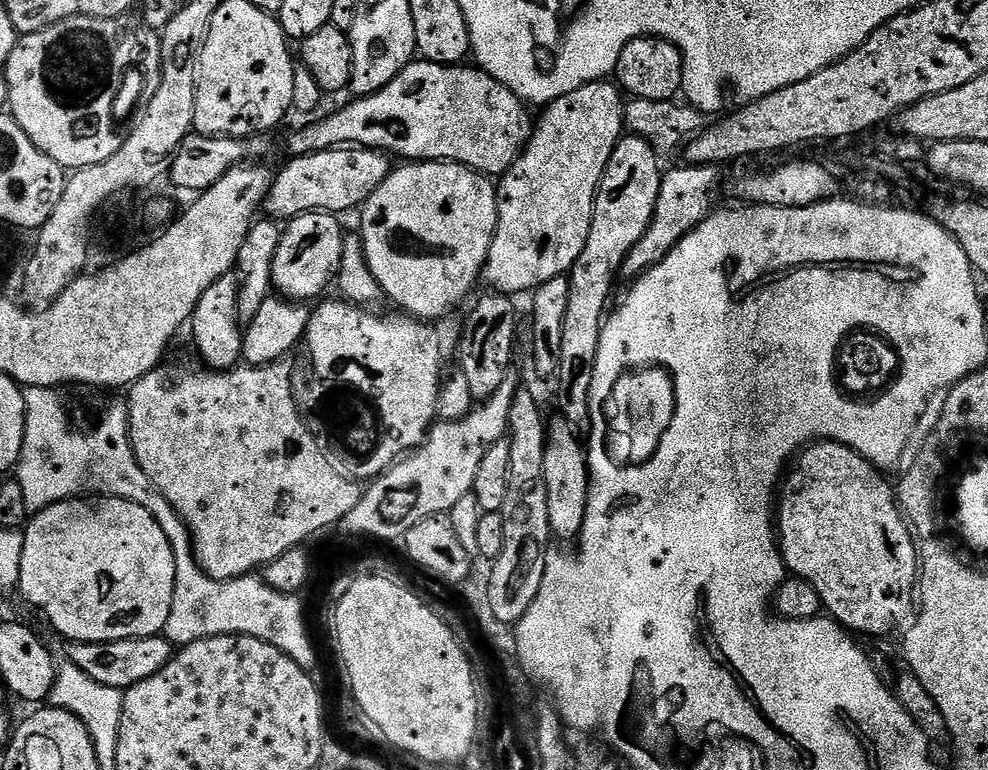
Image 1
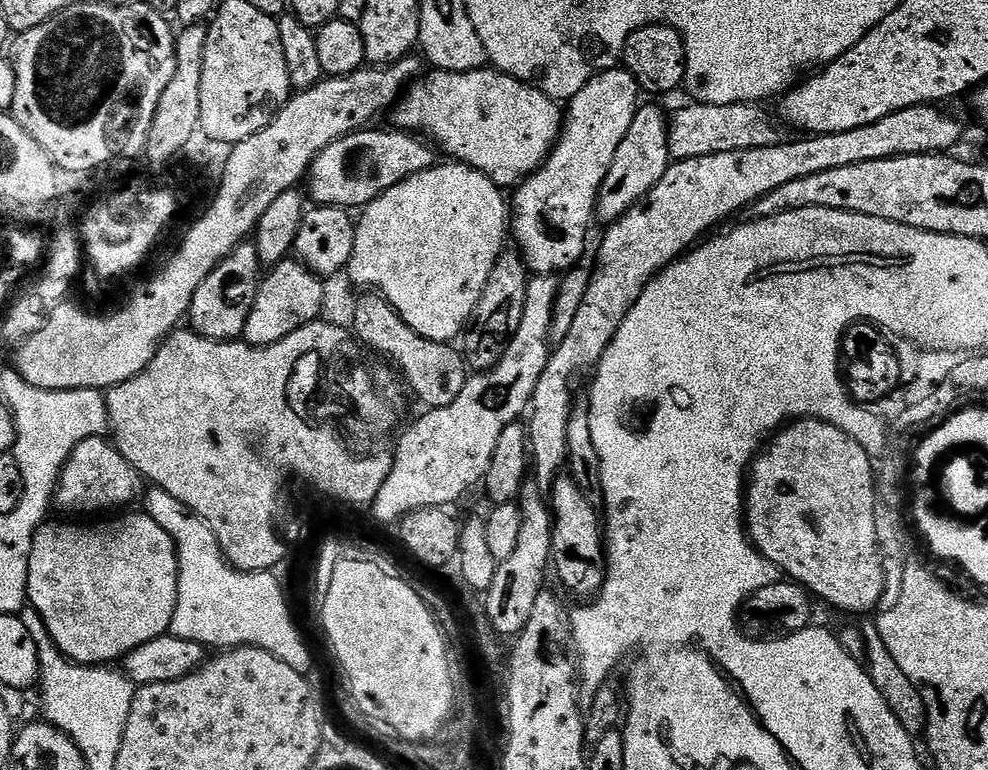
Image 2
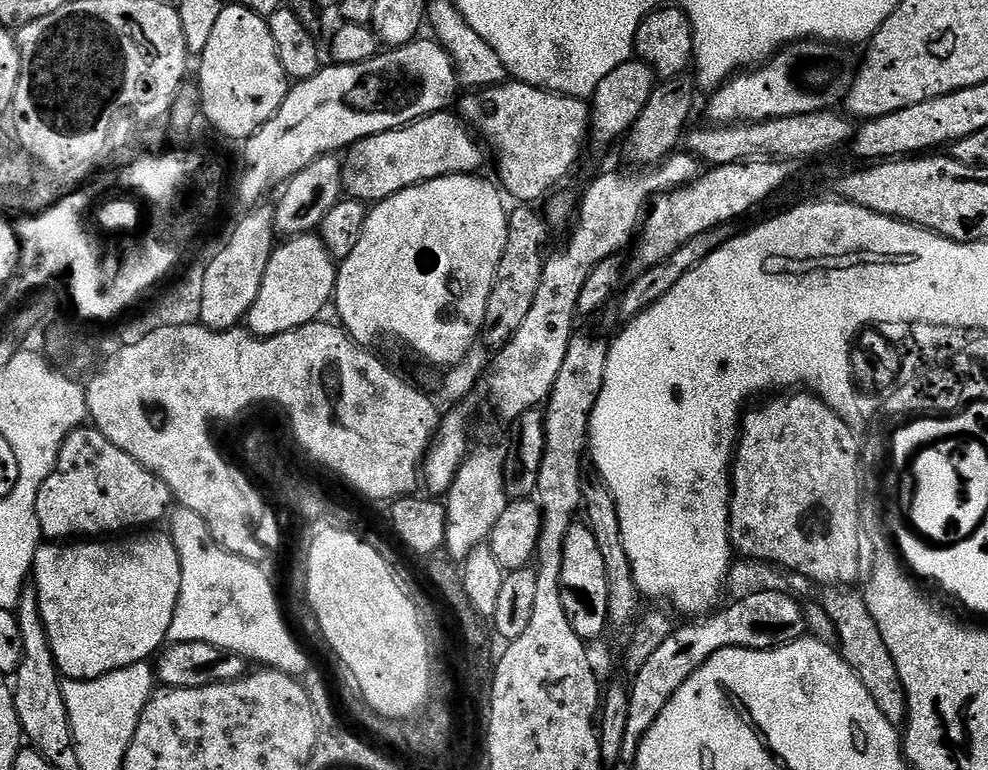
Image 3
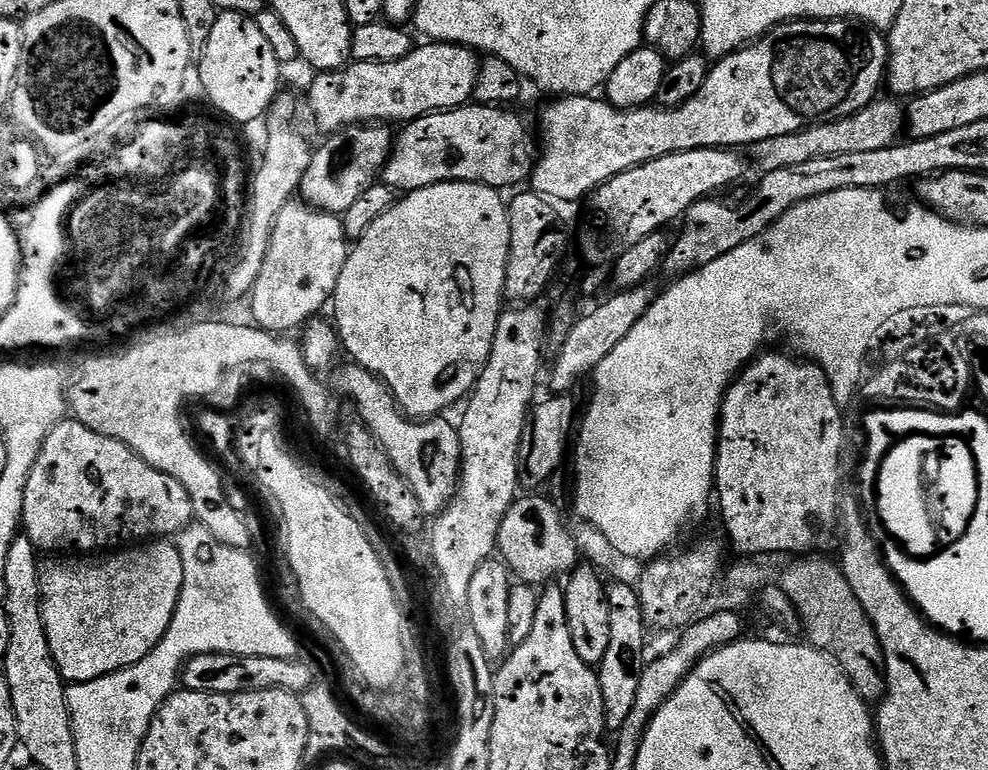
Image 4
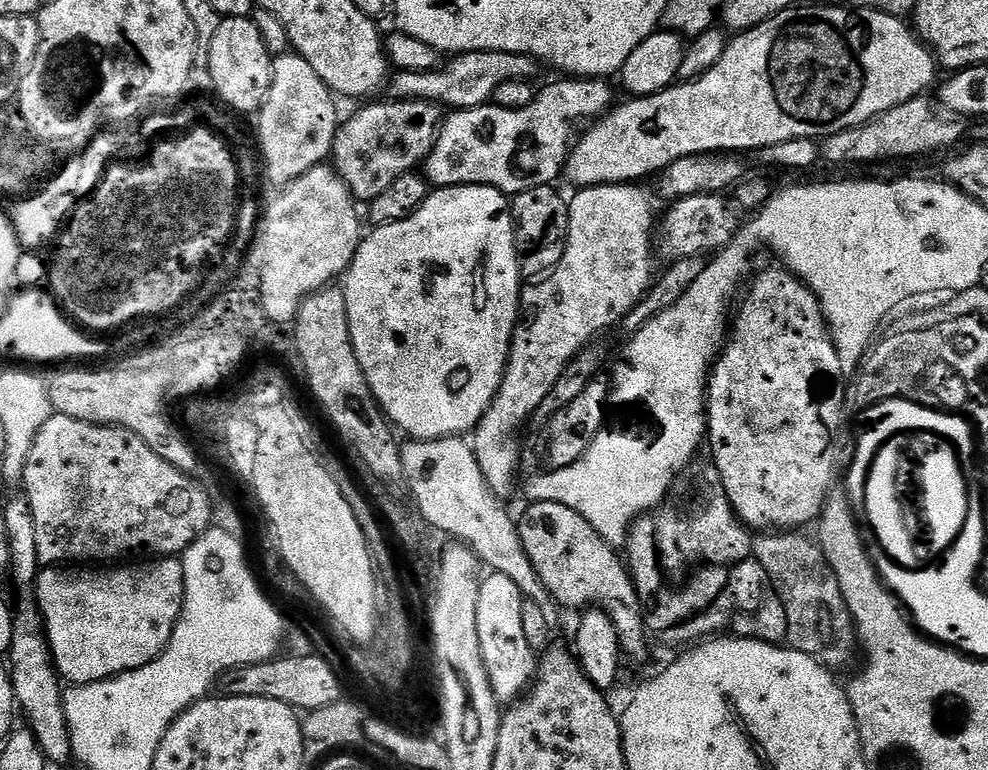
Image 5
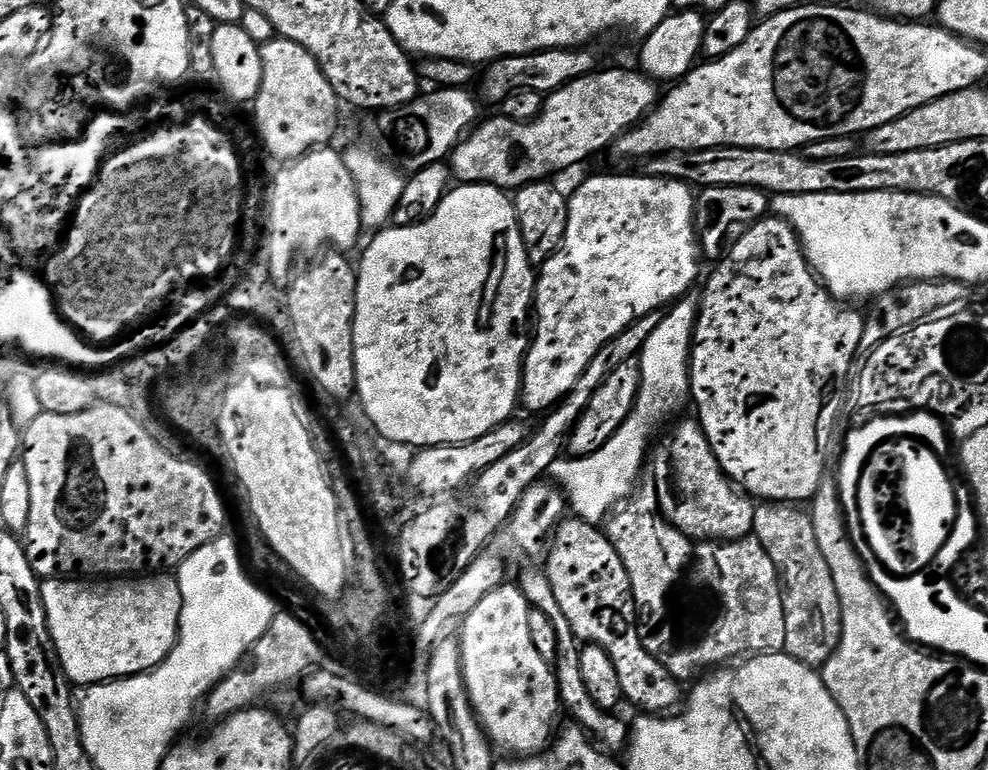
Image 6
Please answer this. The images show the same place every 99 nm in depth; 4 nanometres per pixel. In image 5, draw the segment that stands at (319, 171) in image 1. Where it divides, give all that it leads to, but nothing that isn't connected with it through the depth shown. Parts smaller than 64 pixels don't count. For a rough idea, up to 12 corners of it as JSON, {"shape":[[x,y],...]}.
{"shape":[[560,80],[530,106],[445,115],[429,185],[509,198],[561,179],[574,137],[614,104]]}

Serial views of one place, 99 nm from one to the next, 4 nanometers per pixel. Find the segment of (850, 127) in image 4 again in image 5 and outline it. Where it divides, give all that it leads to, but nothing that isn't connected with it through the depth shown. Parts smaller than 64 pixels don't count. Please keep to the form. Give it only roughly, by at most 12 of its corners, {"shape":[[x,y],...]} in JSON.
{"shape":[[917,98],[820,144],[823,163],[880,164],[946,148],[965,121]]}

